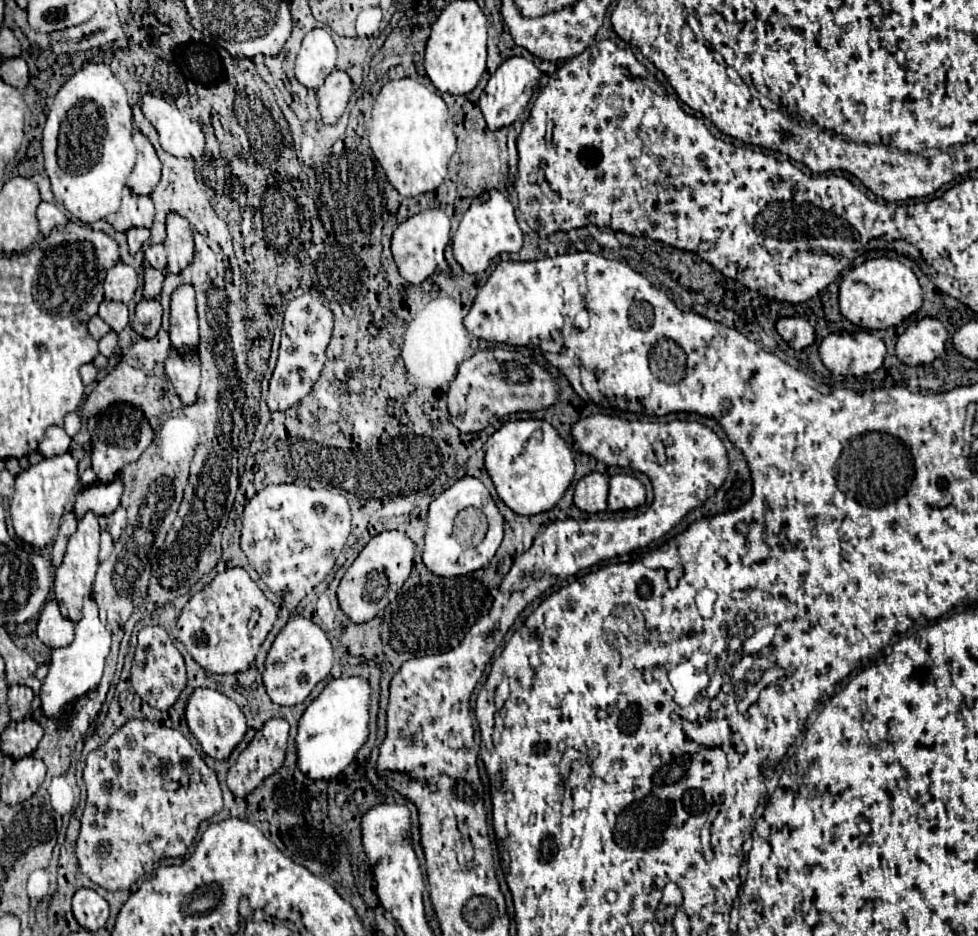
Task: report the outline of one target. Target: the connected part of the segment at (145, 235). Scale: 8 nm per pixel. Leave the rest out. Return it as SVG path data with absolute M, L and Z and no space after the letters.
M131 228L131 230L127 230L129 254L131 254L131 256L135 256L147 240L149 240L149 230L147 230L147 228Z

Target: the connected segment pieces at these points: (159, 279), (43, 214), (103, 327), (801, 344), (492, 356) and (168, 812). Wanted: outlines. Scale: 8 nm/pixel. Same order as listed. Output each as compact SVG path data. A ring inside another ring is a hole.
M145 266L145 276L143 276L145 290L143 290L143 296L145 298L157 298L159 296L159 290L163 286L163 278L165 278L165 272L163 270Z
M41 202L37 208L37 220L39 220L39 230L43 236L51 234L53 228L65 228L69 218L65 216L65 212L57 206L57 204L49 204L49 202Z
M93 316L93 318L89 320L87 328L89 328L89 334L91 334L95 340L101 340L101 338L111 330L99 316Z
M779 318L775 324L779 336L795 350L803 350L813 344L815 330L803 318Z
M487 348L475 352L459 366L449 388L449 414L460 432L479 432L507 414L545 410L555 404L557 394L557 384L549 372L539 368L531 358L519 352L499 352L497 364L497 348Z
M147 720L125 722L103 746L93 750L85 760L83 780L87 788L87 804L77 838L77 860L83 874L109 892L129 888L137 878L151 872L153 864L161 858L183 858L199 824L223 808L215 770L203 762L181 732L173 728L157 728Z

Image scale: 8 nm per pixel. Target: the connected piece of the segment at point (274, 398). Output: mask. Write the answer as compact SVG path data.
M303 294L289 302L283 320L281 348L277 366L269 380L267 406L269 410L287 410L301 399L304 392L310 392L319 378L326 362L327 346L333 332L333 312L309 294Z

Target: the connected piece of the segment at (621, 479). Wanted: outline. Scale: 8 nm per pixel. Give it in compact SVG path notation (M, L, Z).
M615 474L609 480L609 510L633 510L645 504L645 486L631 474Z

